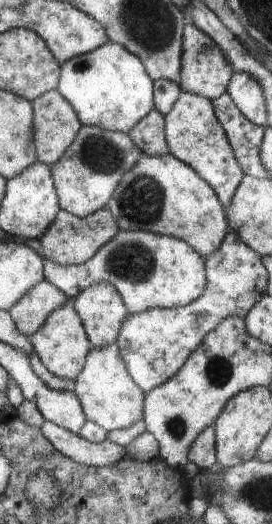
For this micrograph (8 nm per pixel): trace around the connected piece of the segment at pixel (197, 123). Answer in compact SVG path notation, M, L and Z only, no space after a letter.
M183 93L178 97L175 107L165 116L165 131L170 153L176 158L193 166L219 195L225 207L230 206L232 197L239 189L240 183L247 174L237 161L235 150L228 140L226 131L215 113L215 106L209 98Z

